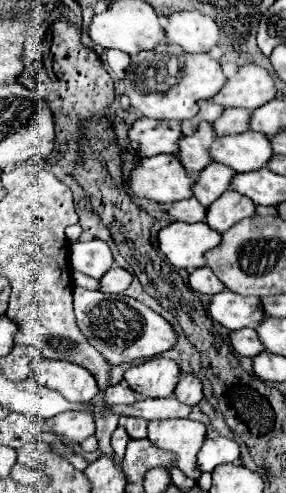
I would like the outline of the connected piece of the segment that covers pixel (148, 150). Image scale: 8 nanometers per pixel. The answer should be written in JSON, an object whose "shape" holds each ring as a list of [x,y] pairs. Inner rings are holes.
{"shape":[[[141,118],[129,130],[129,138],[131,138],[131,146],[137,150],[141,158],[163,154],[163,152],[175,154],[177,142],[183,138],[181,122]]]}

